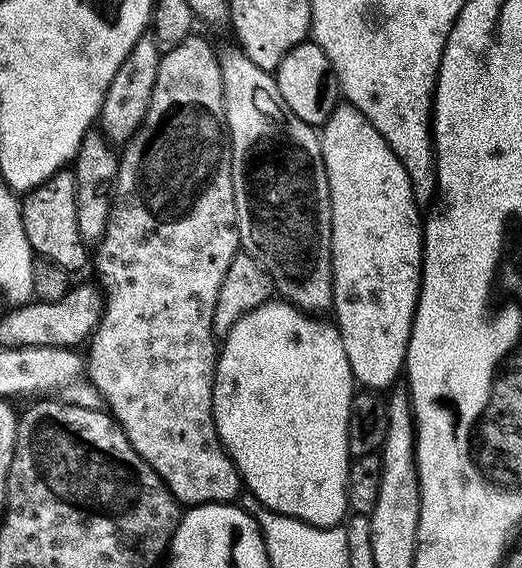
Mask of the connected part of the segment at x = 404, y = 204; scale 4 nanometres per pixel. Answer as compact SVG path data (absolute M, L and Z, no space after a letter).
M338 103L320 125L319 135L333 211L332 311L337 312L335 323L341 331L343 350L347 350L354 381L365 390L389 390L398 383L405 367L417 296L421 292L423 216L403 162L399 162L391 146L387 146L383 134L379 134L353 104Z

